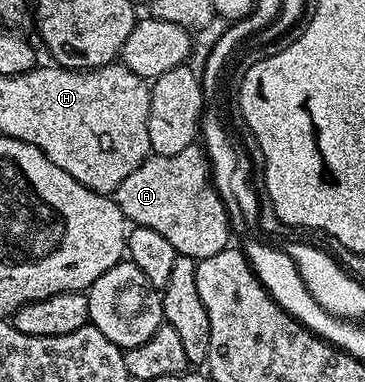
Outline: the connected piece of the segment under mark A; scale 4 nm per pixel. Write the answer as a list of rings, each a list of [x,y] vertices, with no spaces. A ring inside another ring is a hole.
[[[198,143],[181,150],[181,154],[148,155],[147,159],[141,162],[141,166],[137,166],[137,170],[133,170],[133,174],[129,174],[129,178],[125,178],[121,186],[115,188],[113,199],[116,206],[123,211],[124,220],[140,228],[157,230],[157,234],[162,234],[175,247],[178,255],[188,256],[197,262],[228,247],[230,240],[227,239],[233,235],[223,199],[219,197],[219,191],[211,178],[211,165],[207,153]]]

